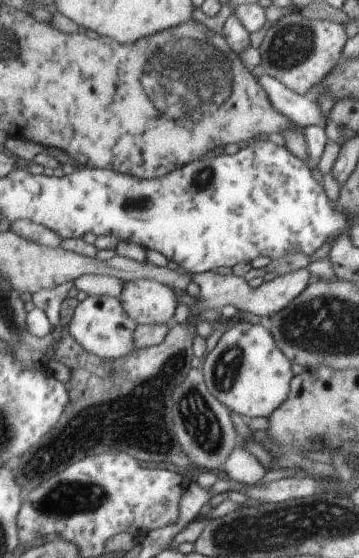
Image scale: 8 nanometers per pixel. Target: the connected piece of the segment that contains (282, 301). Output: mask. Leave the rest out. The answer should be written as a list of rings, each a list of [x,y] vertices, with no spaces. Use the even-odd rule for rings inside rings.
[[[179,267],[174,269],[178,274],[186,274],[192,282],[198,285],[200,292],[198,297],[193,300],[189,306],[191,317],[187,320],[190,325],[194,325],[192,320],[202,310],[216,309],[221,310],[224,306],[230,305],[236,311],[245,311],[246,313],[257,315],[258,317],[271,317],[276,312],[282,311],[286,306],[307,286],[310,274],[304,269],[298,269],[284,275],[276,275],[270,282],[263,282],[257,288],[249,288],[248,284],[238,276],[220,276],[212,271],[194,273],[186,272],[184,268]]]

